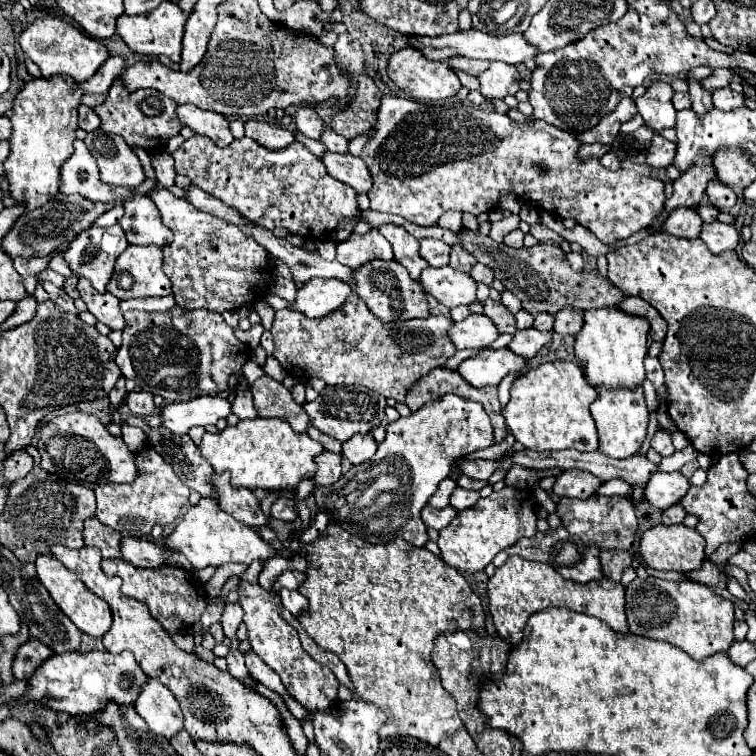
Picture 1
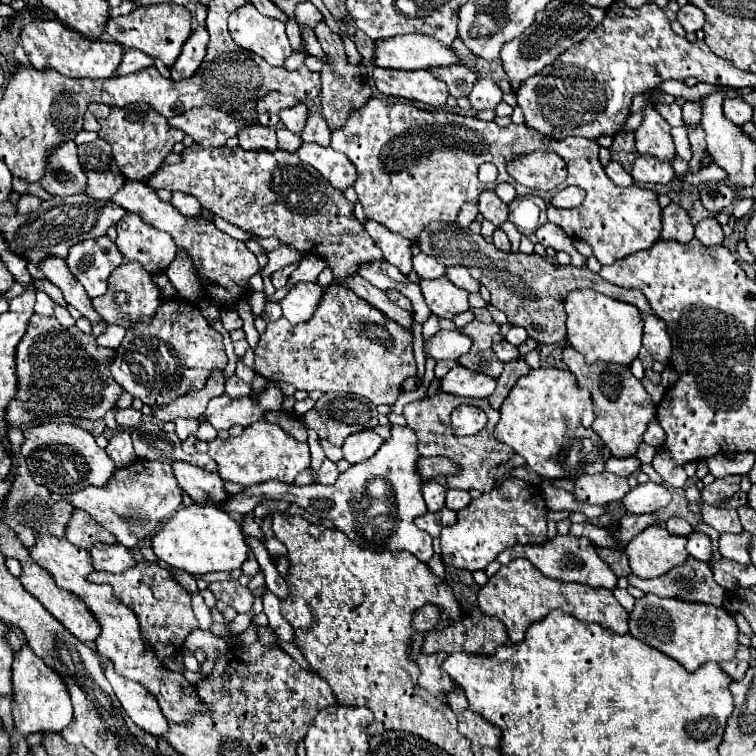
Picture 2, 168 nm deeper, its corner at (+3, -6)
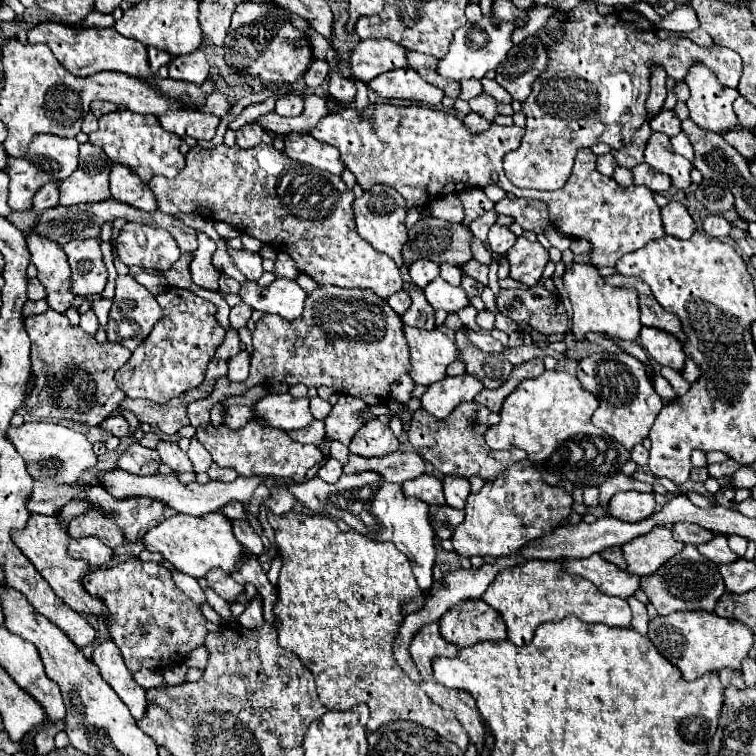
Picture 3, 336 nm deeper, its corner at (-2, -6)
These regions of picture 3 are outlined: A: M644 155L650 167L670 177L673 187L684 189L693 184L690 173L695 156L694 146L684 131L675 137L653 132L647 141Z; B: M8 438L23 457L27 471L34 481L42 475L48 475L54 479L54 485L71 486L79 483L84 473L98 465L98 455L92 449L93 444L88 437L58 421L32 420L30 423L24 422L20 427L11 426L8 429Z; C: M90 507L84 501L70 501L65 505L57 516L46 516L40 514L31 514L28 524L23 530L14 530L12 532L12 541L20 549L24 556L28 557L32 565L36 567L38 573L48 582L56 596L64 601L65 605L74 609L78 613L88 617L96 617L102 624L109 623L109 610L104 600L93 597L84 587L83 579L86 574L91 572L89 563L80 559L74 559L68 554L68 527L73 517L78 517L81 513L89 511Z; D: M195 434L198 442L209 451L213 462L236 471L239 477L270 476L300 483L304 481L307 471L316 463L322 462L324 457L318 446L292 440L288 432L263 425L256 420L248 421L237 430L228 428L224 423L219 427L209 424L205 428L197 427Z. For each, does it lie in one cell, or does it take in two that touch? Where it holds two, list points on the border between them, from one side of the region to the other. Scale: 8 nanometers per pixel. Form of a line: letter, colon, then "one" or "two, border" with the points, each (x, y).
A: two, border (671, 137), (669, 139), (671, 147), (692, 162)
B: one
C: one
D: one

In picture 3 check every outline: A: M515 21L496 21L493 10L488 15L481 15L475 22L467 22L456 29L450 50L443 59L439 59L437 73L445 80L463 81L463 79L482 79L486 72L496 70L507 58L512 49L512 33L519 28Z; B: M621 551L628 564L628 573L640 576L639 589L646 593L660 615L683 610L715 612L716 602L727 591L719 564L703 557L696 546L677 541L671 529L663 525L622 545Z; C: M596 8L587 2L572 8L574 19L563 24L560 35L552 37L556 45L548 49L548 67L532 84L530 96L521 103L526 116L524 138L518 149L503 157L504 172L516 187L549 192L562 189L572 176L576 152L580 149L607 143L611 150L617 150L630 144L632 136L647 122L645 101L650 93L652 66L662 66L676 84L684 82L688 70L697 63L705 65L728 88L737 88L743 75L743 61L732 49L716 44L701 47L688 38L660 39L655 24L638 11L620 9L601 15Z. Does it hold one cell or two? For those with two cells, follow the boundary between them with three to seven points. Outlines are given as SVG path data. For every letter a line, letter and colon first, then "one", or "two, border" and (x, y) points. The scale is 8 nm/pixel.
A: one
B: two, border (685, 544), (656, 570), (640, 577)
C: one

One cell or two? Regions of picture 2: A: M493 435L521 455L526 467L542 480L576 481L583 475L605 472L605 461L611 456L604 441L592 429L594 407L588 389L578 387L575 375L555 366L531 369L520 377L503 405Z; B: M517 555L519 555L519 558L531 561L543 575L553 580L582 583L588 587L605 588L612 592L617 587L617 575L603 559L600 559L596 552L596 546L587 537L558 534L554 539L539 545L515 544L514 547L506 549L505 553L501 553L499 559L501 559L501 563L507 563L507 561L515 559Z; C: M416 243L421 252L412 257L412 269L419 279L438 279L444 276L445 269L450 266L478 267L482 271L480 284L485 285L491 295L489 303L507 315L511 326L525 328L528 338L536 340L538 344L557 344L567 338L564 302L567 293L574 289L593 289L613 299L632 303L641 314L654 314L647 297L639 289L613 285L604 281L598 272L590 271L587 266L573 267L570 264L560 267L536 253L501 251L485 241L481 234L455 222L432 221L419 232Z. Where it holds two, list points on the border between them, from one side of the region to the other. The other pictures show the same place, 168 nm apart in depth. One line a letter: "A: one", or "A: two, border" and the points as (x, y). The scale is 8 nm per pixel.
A: one
B: one
C: two, border (420, 253), (430, 254), (445, 268)

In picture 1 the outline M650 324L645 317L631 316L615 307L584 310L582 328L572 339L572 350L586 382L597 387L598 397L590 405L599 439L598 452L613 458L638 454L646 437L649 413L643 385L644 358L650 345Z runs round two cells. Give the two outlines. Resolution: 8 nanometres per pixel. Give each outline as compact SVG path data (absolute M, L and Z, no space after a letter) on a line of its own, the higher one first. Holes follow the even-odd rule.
M615 307L584 310L582 328L572 339L572 350L580 364L586 382L594 387L604 386L608 391L637 390L646 379L644 358L650 345L650 324L645 317L631 316Z
M604 386L597 387L598 397L590 405L599 439L598 452L613 458L626 458L638 454L646 437L649 413L646 409L643 387L637 390L608 391Z

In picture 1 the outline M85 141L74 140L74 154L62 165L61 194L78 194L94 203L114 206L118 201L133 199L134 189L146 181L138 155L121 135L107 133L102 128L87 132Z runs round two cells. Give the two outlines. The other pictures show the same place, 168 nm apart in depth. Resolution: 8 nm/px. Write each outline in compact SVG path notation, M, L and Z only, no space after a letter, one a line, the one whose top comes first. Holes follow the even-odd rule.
M102 128L87 133L86 145L96 159L104 183L135 189L146 181L138 155L121 135L107 133Z
M78 139L73 143L74 154L62 165L61 194L78 194L94 203L114 206L118 201L126 203L133 199L134 189L127 186L111 186L100 177L95 157L85 141Z

